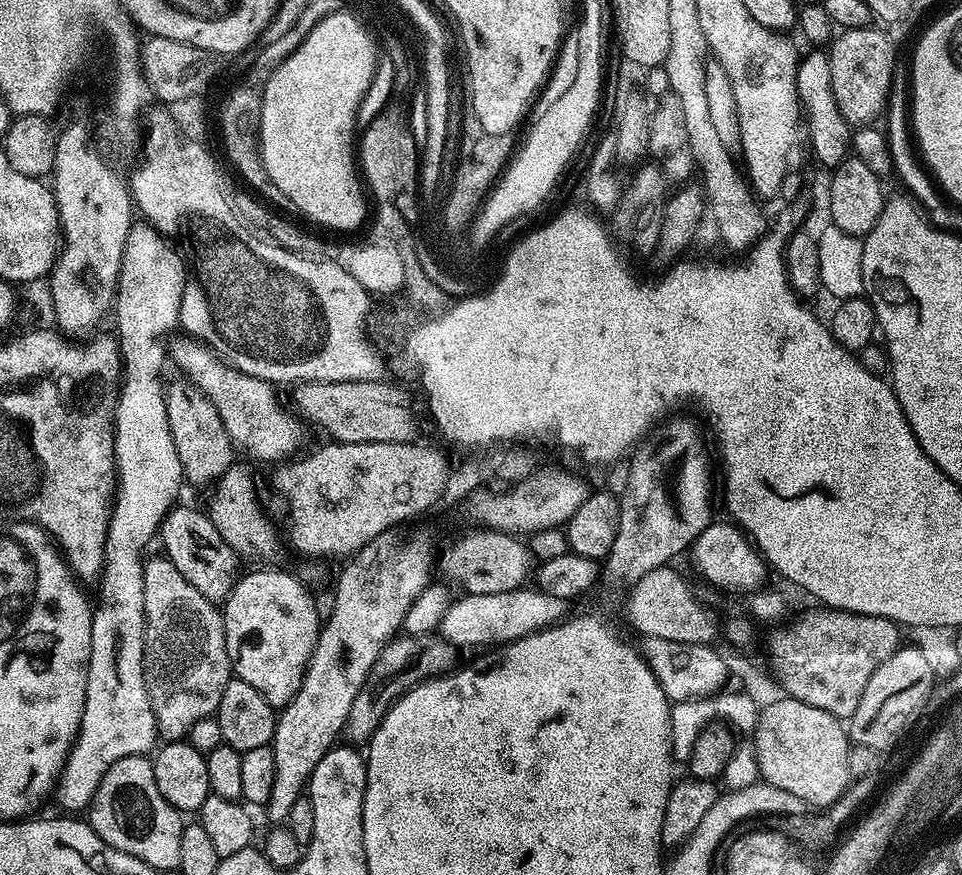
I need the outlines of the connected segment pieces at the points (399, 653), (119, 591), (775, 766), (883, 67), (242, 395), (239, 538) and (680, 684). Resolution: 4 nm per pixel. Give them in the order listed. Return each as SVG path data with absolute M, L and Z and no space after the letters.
M440 634L427 636L397 635L382 648L380 656L374 662L364 685L353 700L352 711L346 723L346 735L352 740L367 742L376 733L382 718L392 708L392 703L416 684L424 680L435 680L457 667L456 653L458 648Z
M147 222L133 223L132 229L128 231L124 253L122 254L122 266L120 267L120 279L118 281L118 291L114 297L114 317L116 316L116 328L120 331L118 343L120 345L120 359L122 361L122 379L120 381L120 390L116 397L116 491L114 493L114 503L112 506L112 517L108 519L108 533L104 543L104 567L98 577L100 584L100 608L98 607L92 614L92 649L90 650L90 662L88 663L88 685L86 686L86 702L84 703L84 713L80 719L80 732L76 735L76 743L72 745L71 752L68 753L68 761L64 763L64 771L58 777L58 796L60 792L61 809L69 813L76 814L79 810L87 809L92 803L92 796L96 792L96 787L102 782L106 770L114 766L127 756L139 756L153 751L157 743L156 720L153 718L152 707L148 702L148 692L144 686L144 561L145 557L140 556L140 551L147 546L151 540L159 533L160 523L164 517L172 511L177 503L176 495L180 492L180 484L185 483L182 462L174 450L174 438L170 434L168 425L168 401L166 399L165 381L160 381L160 371L166 364L166 346L160 342L160 338L173 327L174 329L180 322L180 307L182 306L182 294L184 293L184 282L186 279L186 265L177 249L165 237L160 235L157 228L152 227Z
M779 698L773 705L759 709L754 725L756 733L752 736L754 755L758 776L770 786L778 786L778 790L786 790L794 794L794 798L802 798L805 806L821 810L830 807L847 790L850 783L848 775L848 749L850 741L845 725L837 717L826 714L826 710L818 710L814 706L806 706L806 702L798 702L791 698Z
M876 26L846 28L833 39L827 58L833 94L842 118L851 126L868 126L876 122L888 104L892 71L896 68L896 48L891 38L879 32Z
M180 334L172 346L170 344L170 360L188 375L185 376L187 383L210 398L214 410L218 410L218 418L222 418L222 426L226 426L226 434L239 451L241 448L249 456L249 461L265 460L272 464L275 460L287 461L297 455L292 443L292 418L286 409L280 408L277 389L273 385L262 378L242 374L227 360L217 356L207 343L187 334Z
M234 462L217 481L208 506L208 513L218 534L237 556L247 560L272 560L276 556L276 528L262 510L258 498L258 486L249 463Z
M643 637L638 651L654 674L658 686L668 695L669 701L711 698L721 691L728 680L728 664L715 652L715 647L706 644L683 644L666 638Z

